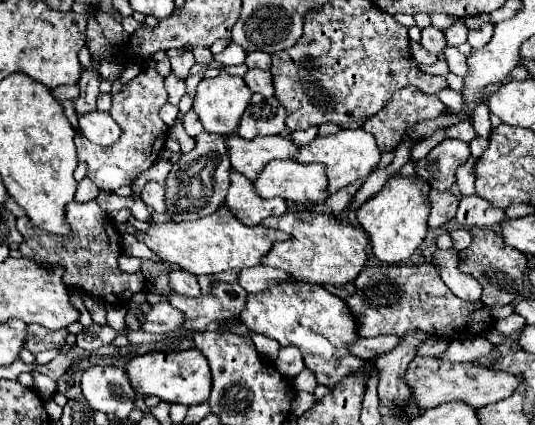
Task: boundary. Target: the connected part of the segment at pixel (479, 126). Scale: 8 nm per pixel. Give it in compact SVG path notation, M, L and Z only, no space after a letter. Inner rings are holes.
M480 103L472 115L472 125L474 125L474 131L478 137L484 137L488 139L490 137L490 121L488 121L488 115L490 115L490 109L486 107L486 103Z

